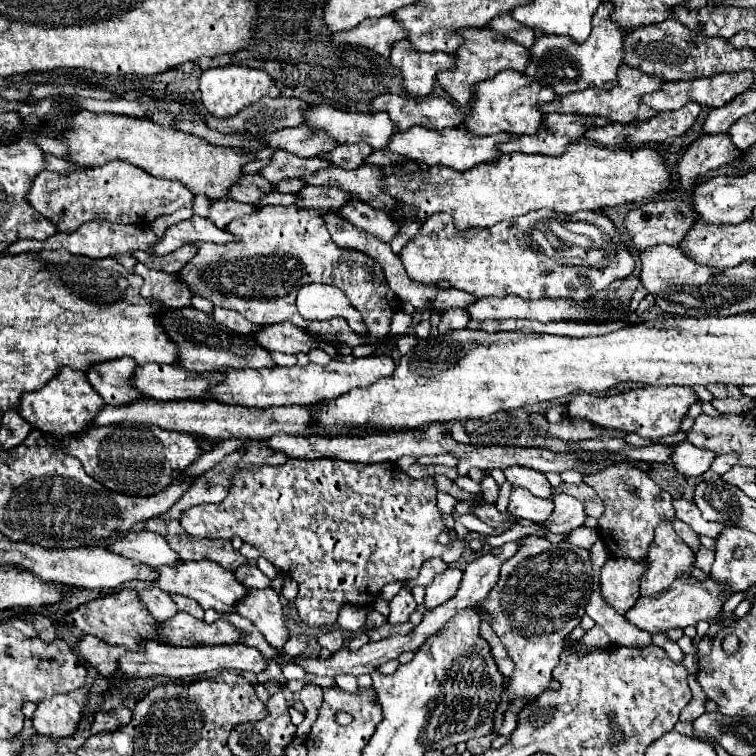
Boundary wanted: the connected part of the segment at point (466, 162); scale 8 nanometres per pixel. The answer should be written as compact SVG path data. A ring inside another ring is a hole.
M415 125L413 129L407 129L407 131L397 131L389 145L387 145L387 151L391 153L397 153L401 157L407 157L407 159L413 159L413 161L419 161L419 163L425 163L425 165L447 165L455 171L467 171L479 163L485 163L485 161L495 161L499 157L499 151L497 151L497 143L501 141L509 141L511 135L509 133L495 133L495 135L489 135L489 137L479 137L479 135L471 135L469 131L465 129L421 129L421 125Z

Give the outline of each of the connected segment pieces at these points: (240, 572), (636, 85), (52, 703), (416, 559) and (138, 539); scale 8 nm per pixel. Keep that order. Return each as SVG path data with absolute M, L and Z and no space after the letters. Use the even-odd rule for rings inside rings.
M253 563L241 565L239 569L233 571L233 575L235 575L237 581L243 583L245 587L257 587L257 589L261 589L261 587L269 587L269 583L271 583L271 579L265 577Z
M621 65L617 69L617 77L619 77L619 83L611 89L611 91L605 91L605 89L585 89L585 91L577 91L577 93L571 93L571 95L565 95L565 97L559 97L555 101L551 101L549 105L541 105L541 113L551 113L551 111L557 111L557 113L581 113L581 115L601 115L609 121L617 121L617 123L629 123L633 119L649 119L655 115L653 109L649 109L647 105L641 105L641 95L645 93L653 93L655 89L661 87L663 81L655 79L655 77L649 77L645 73L641 73L639 69L635 67L629 67L629 65Z
M53 695L37 703L33 713L33 727L37 733L49 737L69 737L77 729L81 707L71 695Z
M341 459L287 461L277 467L239 471L231 481L229 495L221 503L197 505L183 511L181 527L189 535L207 539L231 539L239 535L245 543L259 549L281 573L299 583L295 607L301 621L313 629L329 631L335 627L343 605L369 607L387 583L415 579L423 561L441 557L449 565L461 557L465 541L457 539L457 533L443 525L435 495L433 477L413 479L395 463L361 465ZM441 533L449 533L449 543L441 545L437 541Z
M129 531L125 537L115 539L107 549L149 567L175 565L179 561L179 555L169 547L169 543L151 531Z

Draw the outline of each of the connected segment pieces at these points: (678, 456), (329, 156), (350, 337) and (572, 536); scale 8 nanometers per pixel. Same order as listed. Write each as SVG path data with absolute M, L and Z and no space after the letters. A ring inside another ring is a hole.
M683 441L681 445L675 447L675 453L671 455L671 459L673 459L675 469L677 469L681 475L699 477L699 475L703 475L703 473L711 467L715 455L709 453L709 451L705 451L705 449L695 447L695 445L689 443L689 441Z
M361 141L361 143L353 143L353 145L337 145L333 151L321 153L321 157L325 157L325 161L331 161L331 165L335 165L335 167L355 169L355 167L363 165L365 157L371 153L373 153L373 149Z
M297 205L261 207L249 215L233 219L227 225L237 241L229 245L197 243L197 253L177 271L177 279L193 289L193 295L209 299L215 307L235 309L255 325L289 321L307 333L325 337L331 345L363 345L375 343L389 333L389 319L399 309L399 297L385 283L381 265L353 249L339 249L321 219L321 209L301 209ZM307 283L327 283L339 287L361 313L369 329L369 337L359 337L343 317L327 321L305 321L297 315L295 297Z
M581 525L569 533L569 541L583 547L583 549L591 549L591 545L595 545L599 541L599 533L597 533L597 529Z

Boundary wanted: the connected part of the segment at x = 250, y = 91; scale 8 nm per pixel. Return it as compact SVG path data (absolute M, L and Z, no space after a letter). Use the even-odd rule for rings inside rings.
M237 65L215 67L215 69L203 71L201 79L199 79L199 85L201 85L199 89L201 89L203 105L205 105L205 109L209 109L209 113L213 113L213 117L233 117L241 109L245 109L245 105L253 105L265 95L269 95L269 97L279 95L279 89L277 89L275 81L265 71L237 67Z

